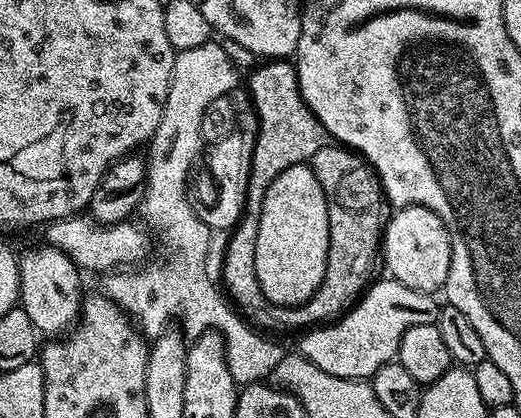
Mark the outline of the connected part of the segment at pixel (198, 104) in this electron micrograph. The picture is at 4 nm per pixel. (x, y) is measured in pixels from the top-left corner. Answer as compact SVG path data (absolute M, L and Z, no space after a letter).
M211 39L200 47L177 50L168 99L164 103L164 115L160 119L160 127L156 127L154 136L148 142L150 158L147 156L144 161L146 180L140 190L140 214L142 213L141 220L145 228L153 236L154 233L158 236L159 243L166 248L166 254L159 261L154 261L135 273L111 272L105 278L107 281L104 293L122 308L123 314L132 319L146 339L160 337L167 332L169 325L166 324L173 317L179 317L193 331L213 326L210 324L218 317L217 328L226 343L228 371L232 371L239 386L245 387L271 378L276 363L284 355L284 349L243 320L229 304L222 305L224 297L221 292L214 293L210 285L198 285L198 276L201 275L202 268L206 265L206 256L210 253L212 237L211 229L199 219L196 211L192 211L188 192L192 170L204 149L200 119L204 116L204 107L208 107L212 99L227 96L231 92L229 89L238 85L238 69L234 66L233 59L226 54L227 46L217 45L216 41Z

